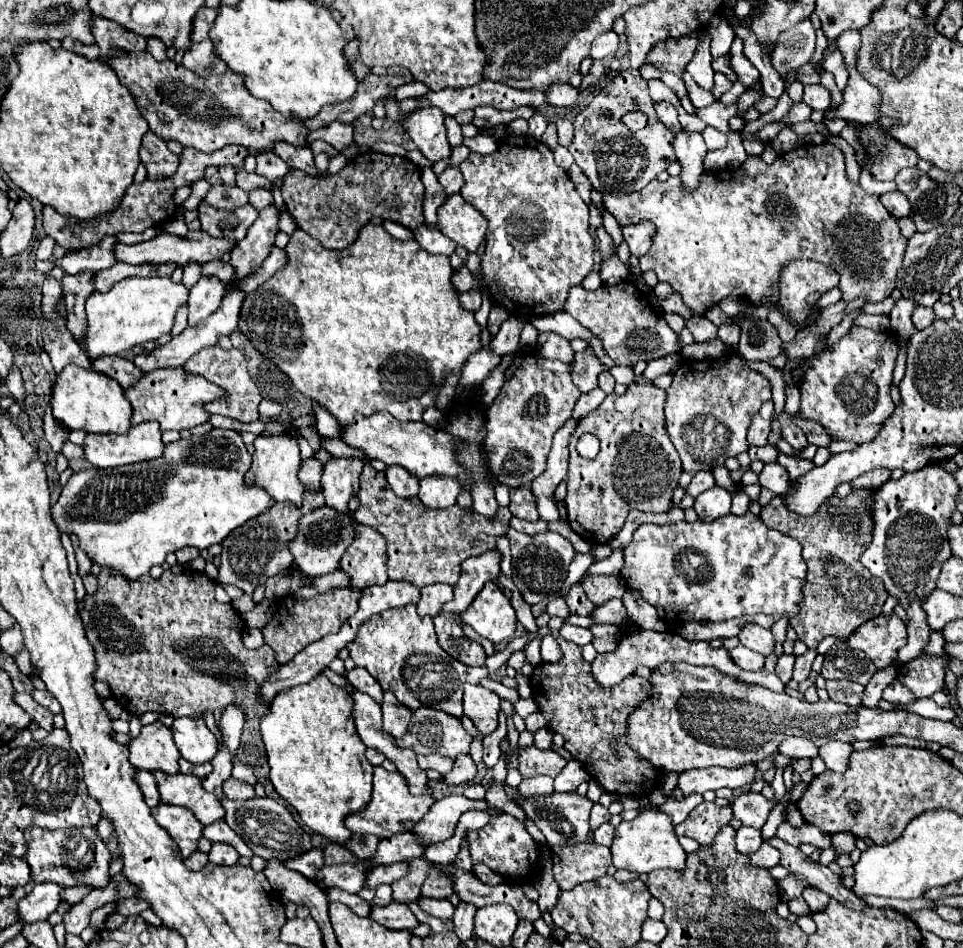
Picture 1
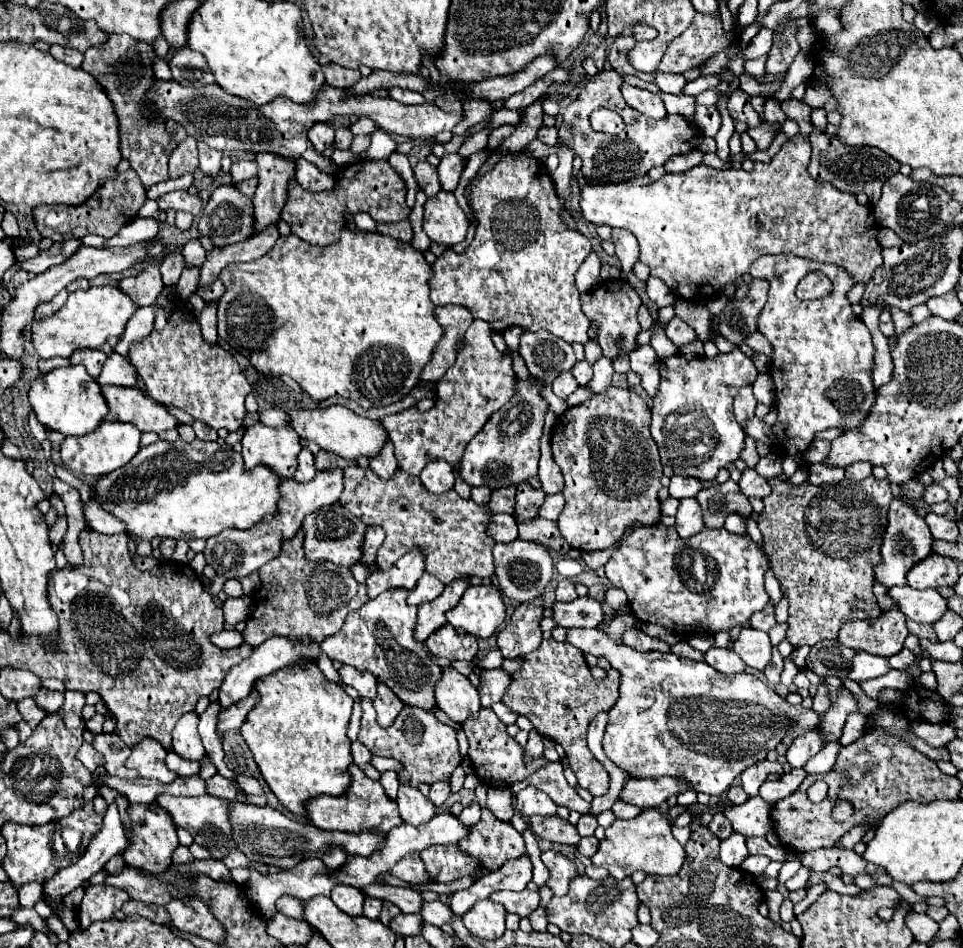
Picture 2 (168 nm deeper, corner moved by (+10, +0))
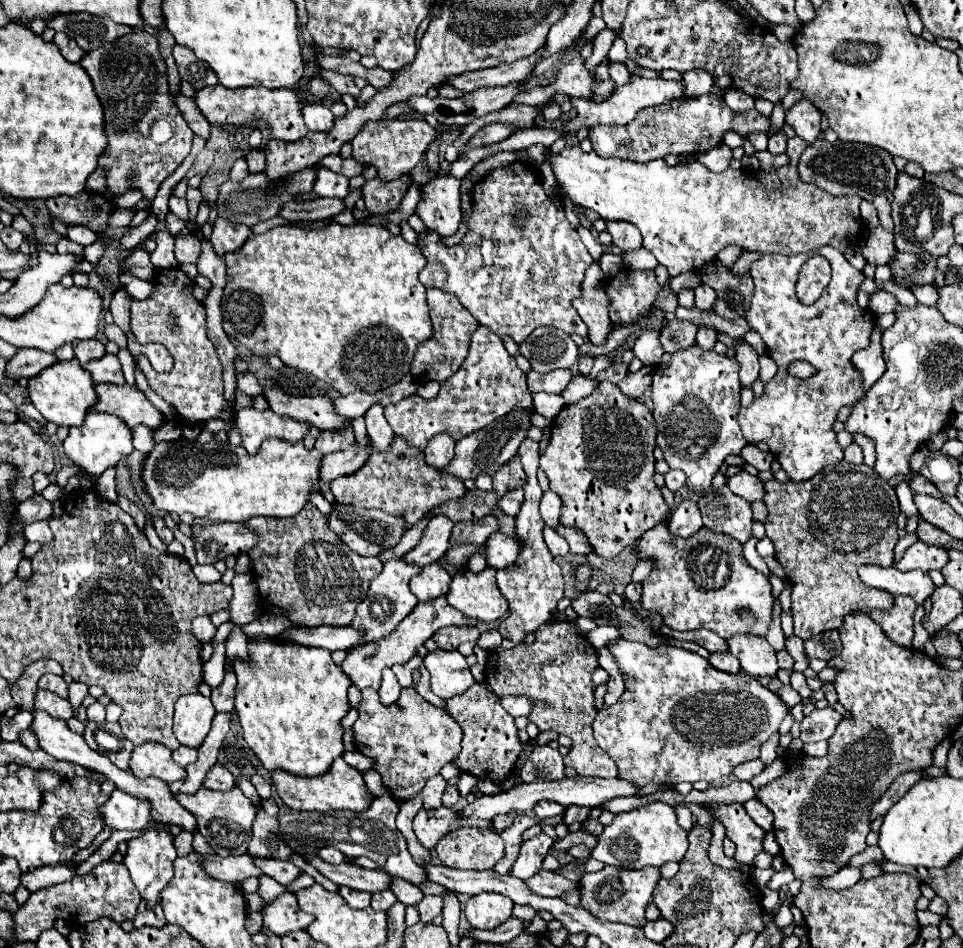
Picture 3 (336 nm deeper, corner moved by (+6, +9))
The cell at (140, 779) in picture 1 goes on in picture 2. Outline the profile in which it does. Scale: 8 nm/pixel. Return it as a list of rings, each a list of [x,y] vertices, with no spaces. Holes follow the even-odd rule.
[[[100,733],[94,737],[92,745],[104,755],[104,759],[106,759],[104,765],[110,775],[122,777],[122,779],[136,779],[138,777],[138,773],[126,769],[124,761],[130,755],[130,749],[116,733]]]

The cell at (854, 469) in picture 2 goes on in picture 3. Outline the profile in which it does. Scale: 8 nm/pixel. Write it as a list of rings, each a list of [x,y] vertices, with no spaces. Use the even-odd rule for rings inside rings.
[[[852,442],[848,448],[844,448],[844,460],[846,462],[852,462],[852,464],[862,464],[864,462],[862,448],[856,442]]]

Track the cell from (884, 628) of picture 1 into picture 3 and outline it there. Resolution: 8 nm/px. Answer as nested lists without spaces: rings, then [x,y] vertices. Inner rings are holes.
[[[896,596],[894,606],[890,610],[868,610],[868,616],[882,626],[886,636],[900,644],[910,648],[914,638],[914,610],[918,604],[910,600],[910,596]]]

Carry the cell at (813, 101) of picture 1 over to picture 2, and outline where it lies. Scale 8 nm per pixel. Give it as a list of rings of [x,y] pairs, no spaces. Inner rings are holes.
[[[786,99],[782,101],[782,111],[786,113],[786,117],[798,121],[800,125],[800,135],[808,137],[808,133],[812,131],[812,123],[810,123],[810,105],[806,105],[800,99]]]

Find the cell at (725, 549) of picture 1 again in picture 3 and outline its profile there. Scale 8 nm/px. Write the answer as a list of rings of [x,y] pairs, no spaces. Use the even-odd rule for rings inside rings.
[[[658,524],[638,540],[638,556],[654,558],[654,570],[642,586],[642,608],[650,614],[658,612],[668,628],[706,628],[724,640],[734,634],[768,634],[776,600],[772,586],[762,572],[746,562],[742,546],[734,538],[702,528],[684,540],[672,536],[666,524]]]

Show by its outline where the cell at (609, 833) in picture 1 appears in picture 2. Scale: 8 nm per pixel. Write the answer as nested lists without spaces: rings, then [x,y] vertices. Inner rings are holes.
[[[590,835],[590,837],[582,837],[582,841],[578,843],[578,853],[580,855],[586,855],[586,857],[592,857],[594,853],[596,853],[596,849],[598,849],[598,839],[594,837],[594,835]]]

